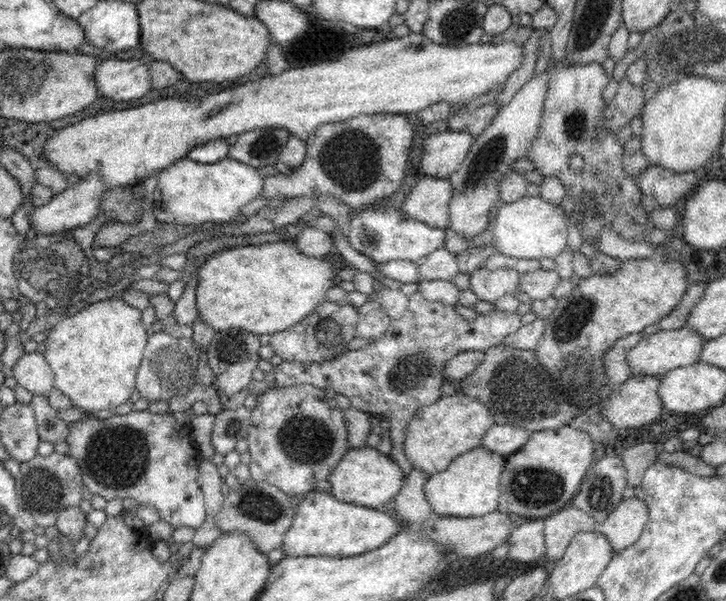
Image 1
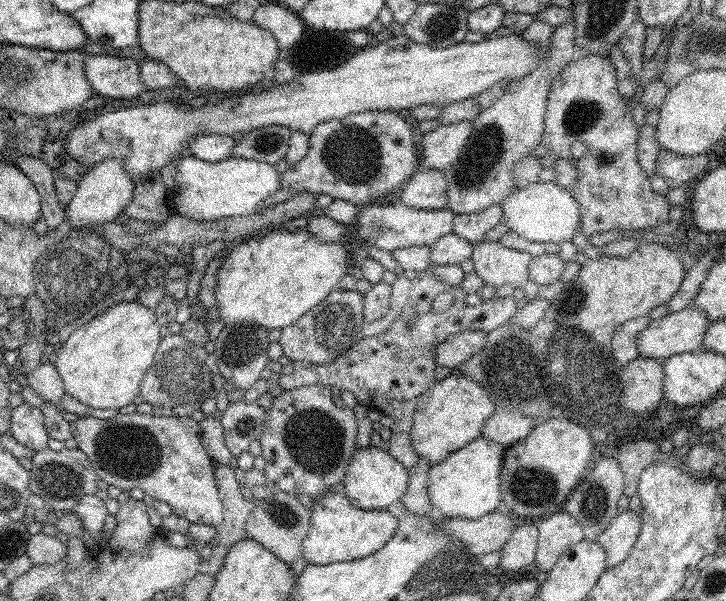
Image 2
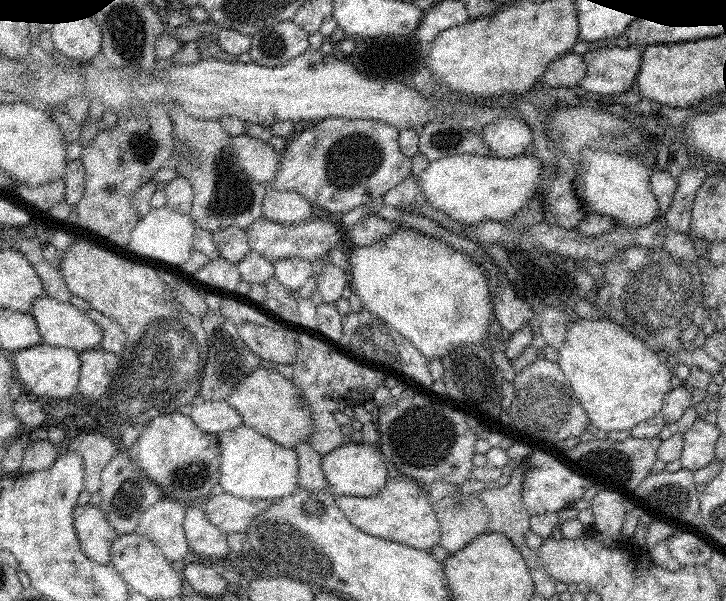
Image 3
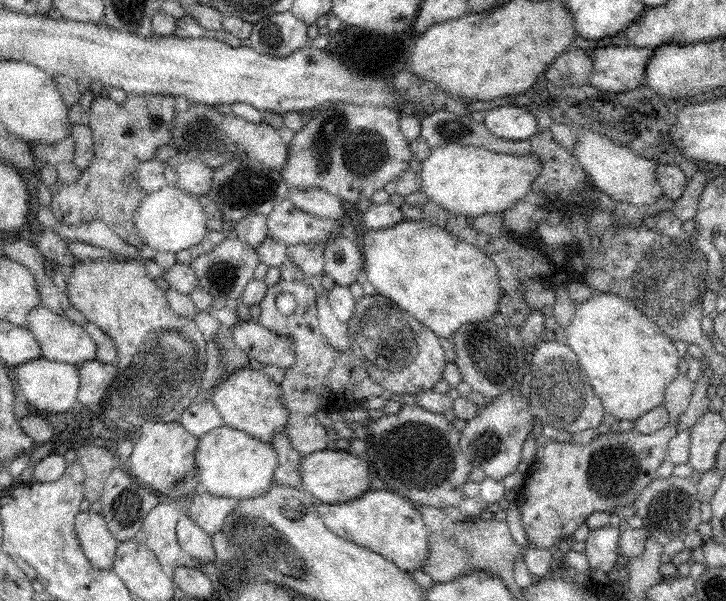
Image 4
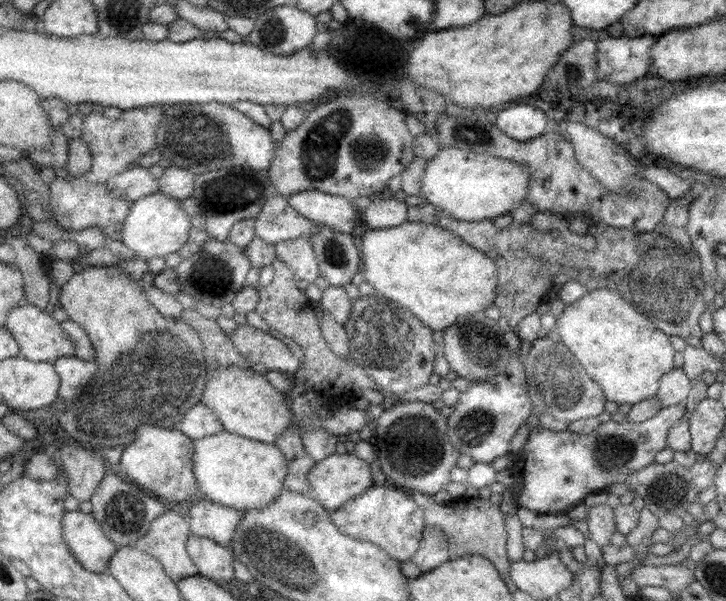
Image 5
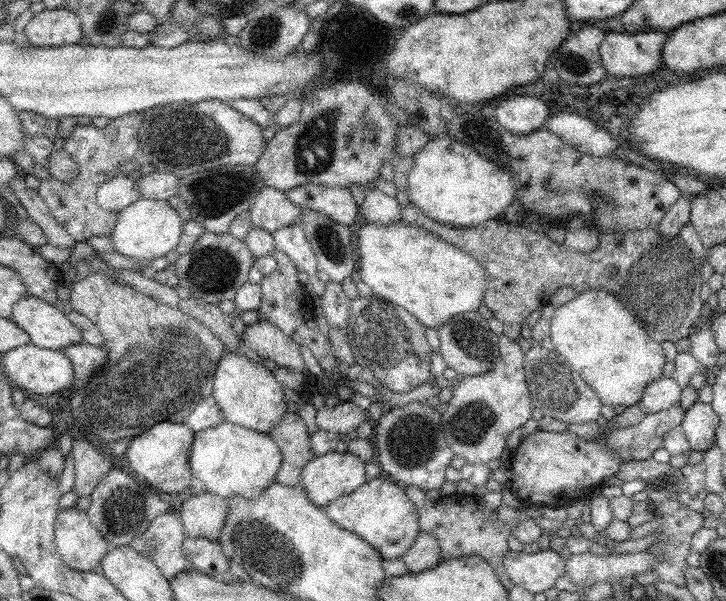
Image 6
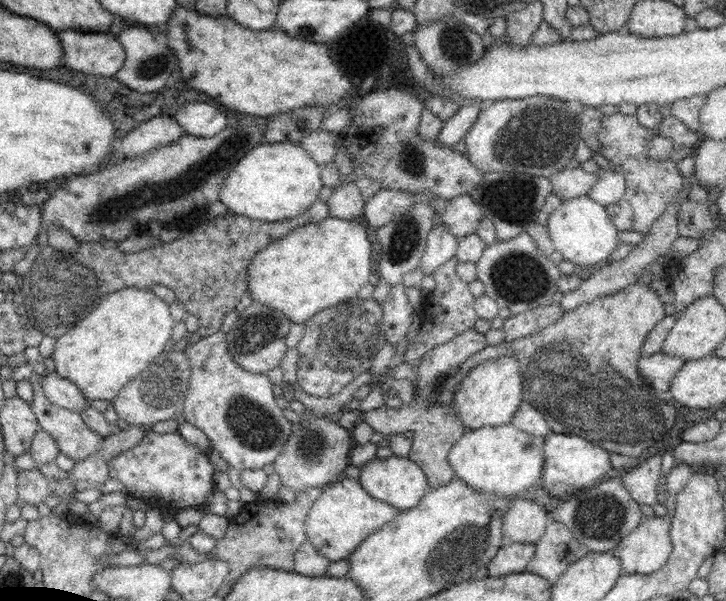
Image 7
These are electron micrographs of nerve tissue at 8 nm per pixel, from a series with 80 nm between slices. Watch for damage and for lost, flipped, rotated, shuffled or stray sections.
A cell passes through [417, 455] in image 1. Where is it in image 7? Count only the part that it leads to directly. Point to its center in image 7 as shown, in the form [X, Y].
[489, 396]

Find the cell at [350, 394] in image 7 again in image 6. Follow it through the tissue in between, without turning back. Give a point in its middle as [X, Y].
[285, 302]

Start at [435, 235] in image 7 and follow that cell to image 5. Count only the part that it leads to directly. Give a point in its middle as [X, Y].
[298, 254]

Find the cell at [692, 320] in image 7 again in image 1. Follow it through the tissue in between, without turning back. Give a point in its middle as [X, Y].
[657, 354]

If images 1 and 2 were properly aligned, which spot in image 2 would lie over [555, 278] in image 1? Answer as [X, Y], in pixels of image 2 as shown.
[556, 260]

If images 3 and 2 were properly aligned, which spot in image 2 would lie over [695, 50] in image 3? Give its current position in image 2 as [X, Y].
[26, 56]

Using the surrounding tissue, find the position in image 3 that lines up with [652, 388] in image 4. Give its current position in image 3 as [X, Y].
[641, 402]

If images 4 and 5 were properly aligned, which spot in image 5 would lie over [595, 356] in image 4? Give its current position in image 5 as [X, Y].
[593, 348]

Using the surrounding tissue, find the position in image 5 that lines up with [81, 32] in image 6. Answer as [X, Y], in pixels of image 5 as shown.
[97, 21]

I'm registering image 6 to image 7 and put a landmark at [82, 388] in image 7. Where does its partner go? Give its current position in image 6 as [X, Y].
[634, 393]

